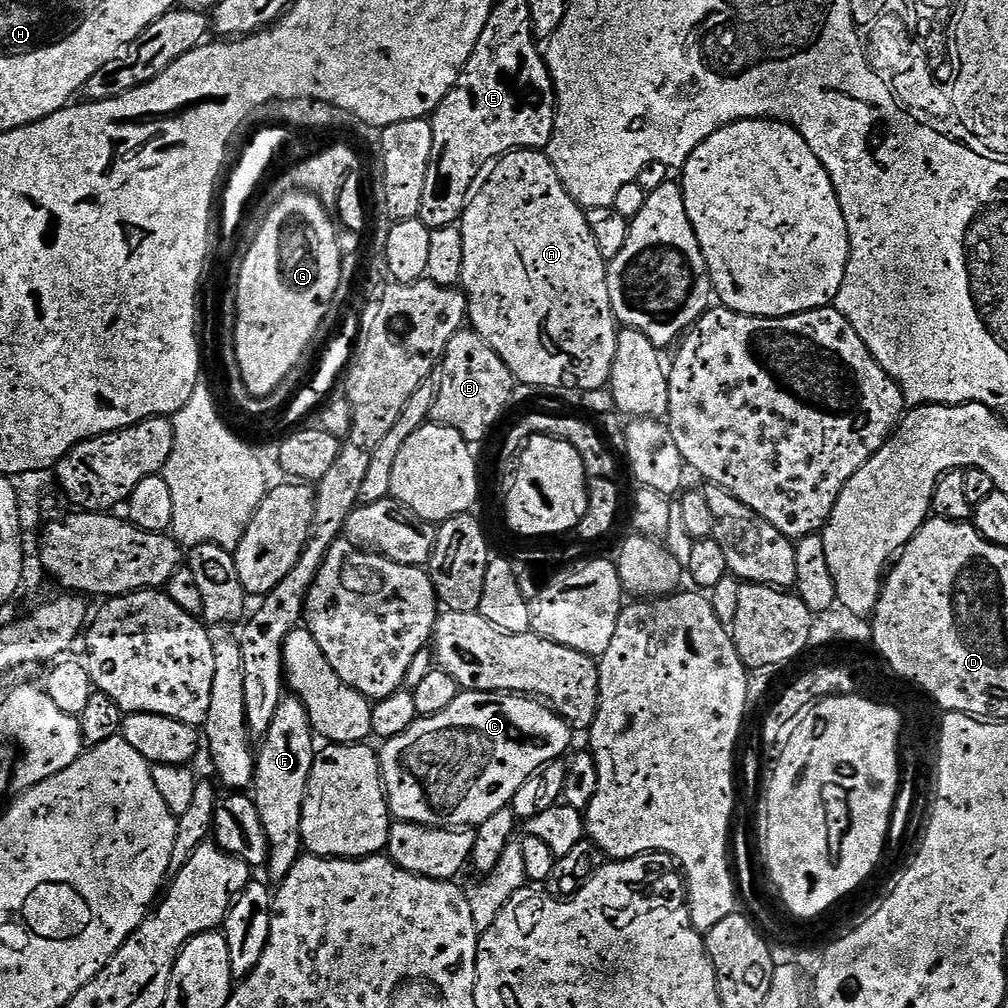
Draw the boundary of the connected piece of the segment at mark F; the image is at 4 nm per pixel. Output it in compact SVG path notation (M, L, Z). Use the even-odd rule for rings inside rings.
M284 698L277 706L277 712L274 714L273 721L269 724L268 732L262 737L261 744L264 745L258 748L258 755L255 757L254 799L268 839L266 869L268 868L269 874L273 876L273 881L276 882L286 879L294 866L294 862L299 860L302 855L302 841L300 839L302 806L306 798L310 770L314 766L314 758L318 751L318 744L315 744L317 741L314 739L307 708L300 703L299 699L291 699Z

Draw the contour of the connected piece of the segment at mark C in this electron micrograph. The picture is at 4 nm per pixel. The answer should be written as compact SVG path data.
M464 690L454 698L454 702L450 702L450 706L446 706L446 710L442 710L442 714L421 716L401 736L395 736L392 740L383 741L382 747L384 749L381 747L378 755L380 758L380 772L384 776L384 790L388 798L389 813L397 821L405 820L411 824L427 824L434 828L472 828L486 822L486 818L490 818L490 814L498 814L498 810L509 807L514 794L518 794L518 790L522 785L527 784L550 761L559 760L565 755L563 752L567 750L568 743L571 742L572 735L574 735L573 729L559 711L548 706L536 708L535 702L537 703L528 694L469 692Z

